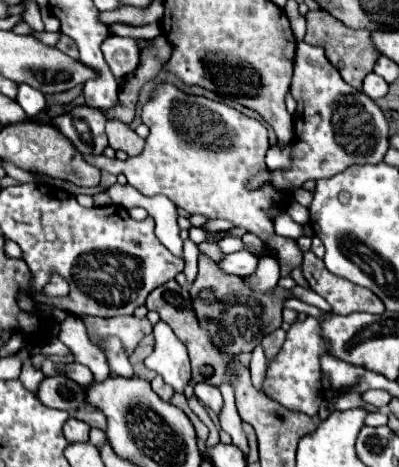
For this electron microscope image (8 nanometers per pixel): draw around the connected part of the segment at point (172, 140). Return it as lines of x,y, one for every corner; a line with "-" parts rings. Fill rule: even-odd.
164,83
164,85
158,85
152,99
142,107
142,121
150,127
150,135
146,139
144,151
138,157
128,157
126,161
120,161
116,157
108,159
104,155
96,155
96,157
82,155
84,161
102,171
114,173
114,175
124,173
128,179
128,185
136,187
144,195
166,195
174,205
186,209
188,213
198,213
208,219
226,219
226,221
234,223
236,227
242,227
248,233
258,235
268,249
274,249
276,259
280,263
280,275
290,275
290,271
294,267
302,265
302,251
300,251
298,243
294,239
276,235
274,221
268,215
268,211
274,207
286,209
288,201
292,201
292,193
280,191
272,183
264,183
256,189
248,189
250,177
254,177
262,171
268,171
268,167
264,163
264,155
266,155
266,147
268,147
268,133
266,133
266,127
258,119
246,117
240,111
236,111
234,107
228,107
224,103
210,101
206,97
186,95
186,93
178,91
174,85

